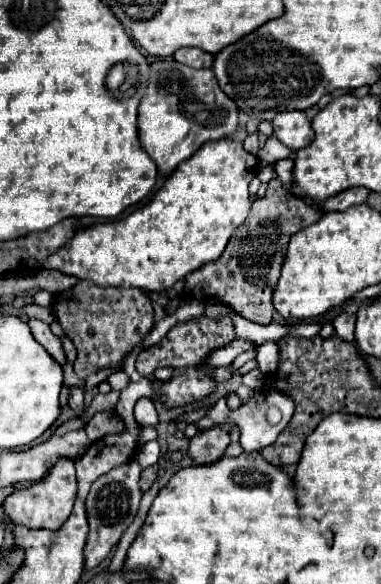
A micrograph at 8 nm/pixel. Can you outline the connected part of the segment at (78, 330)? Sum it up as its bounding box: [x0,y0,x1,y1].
[53,280,155,378]

